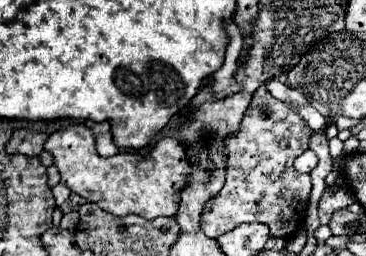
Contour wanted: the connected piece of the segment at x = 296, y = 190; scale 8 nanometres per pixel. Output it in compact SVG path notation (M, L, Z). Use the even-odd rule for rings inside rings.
M258 87L242 121L240 129L224 139L224 147L228 151L226 157L226 183L220 189L216 197L212 197L202 211L202 229L208 237L218 237L230 229L234 229L240 223L266 223L270 227L272 237L288 239L294 235L294 231L304 223L304 211L308 205L308 195L312 189L310 175L302 175L294 171L292 163L294 159L308 149L308 135L310 135L308 123L294 113L286 103L274 99L264 87Z

